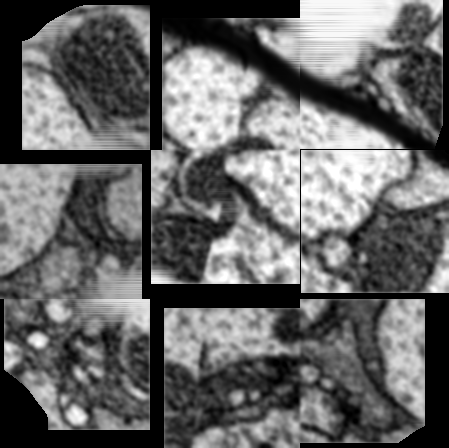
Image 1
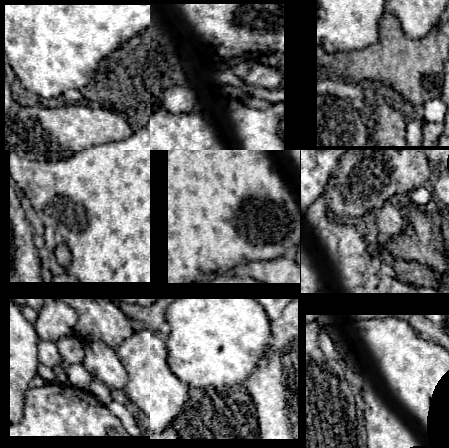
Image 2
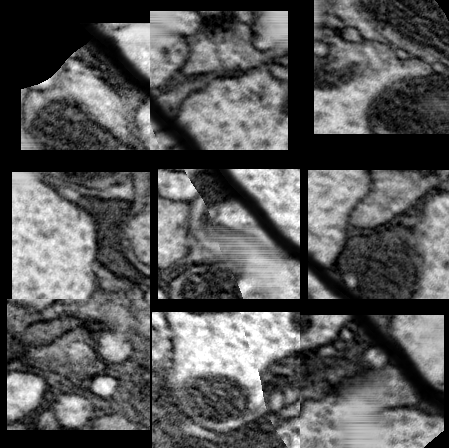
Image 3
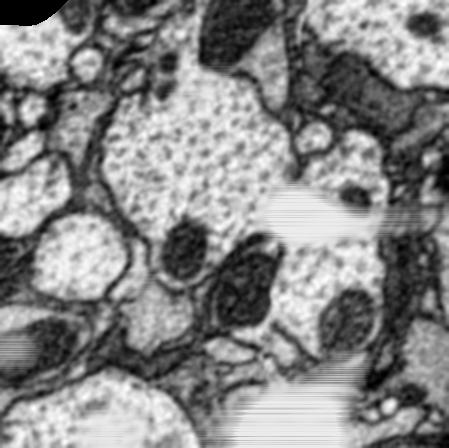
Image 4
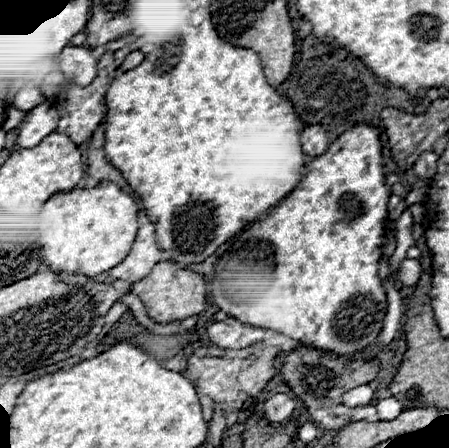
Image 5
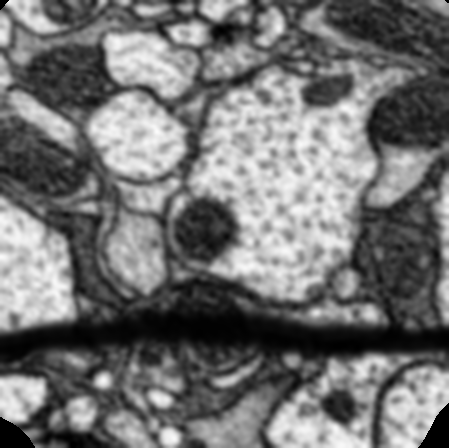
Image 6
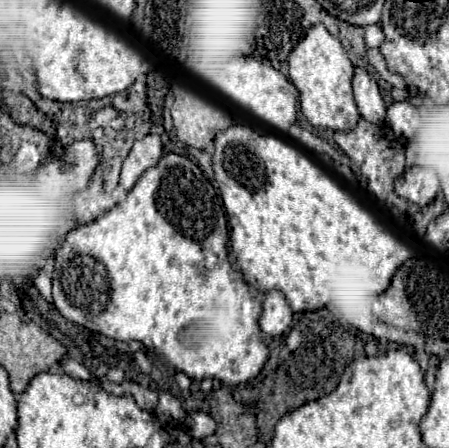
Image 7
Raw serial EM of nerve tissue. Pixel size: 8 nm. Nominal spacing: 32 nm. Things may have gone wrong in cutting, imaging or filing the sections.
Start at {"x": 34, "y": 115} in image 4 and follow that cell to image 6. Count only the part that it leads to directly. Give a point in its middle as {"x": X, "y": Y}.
{"x": 217, "y": 8}

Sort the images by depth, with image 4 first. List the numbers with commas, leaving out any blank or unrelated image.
4, 7, 3, 1, 6, 5, 2

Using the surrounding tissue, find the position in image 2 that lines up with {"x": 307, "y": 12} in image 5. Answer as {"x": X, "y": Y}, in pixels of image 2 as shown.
{"x": 59, "y": 91}

